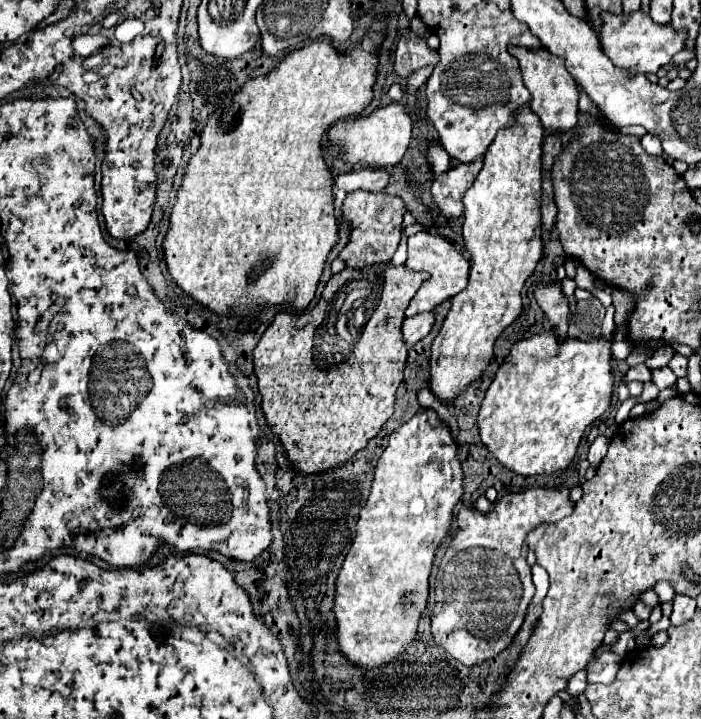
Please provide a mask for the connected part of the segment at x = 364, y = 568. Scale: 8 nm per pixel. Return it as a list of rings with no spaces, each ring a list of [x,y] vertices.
[[[432,409],[418,411],[408,423],[394,429],[388,437],[388,447],[376,465],[372,493],[366,507],[360,511],[356,539],[336,579],[334,615],[338,619],[340,651],[364,669],[380,667],[402,657],[406,647],[416,639],[416,625],[426,609],[434,551],[448,535],[452,525],[452,509],[462,497],[462,467],[456,455],[456,443],[450,429]]]

